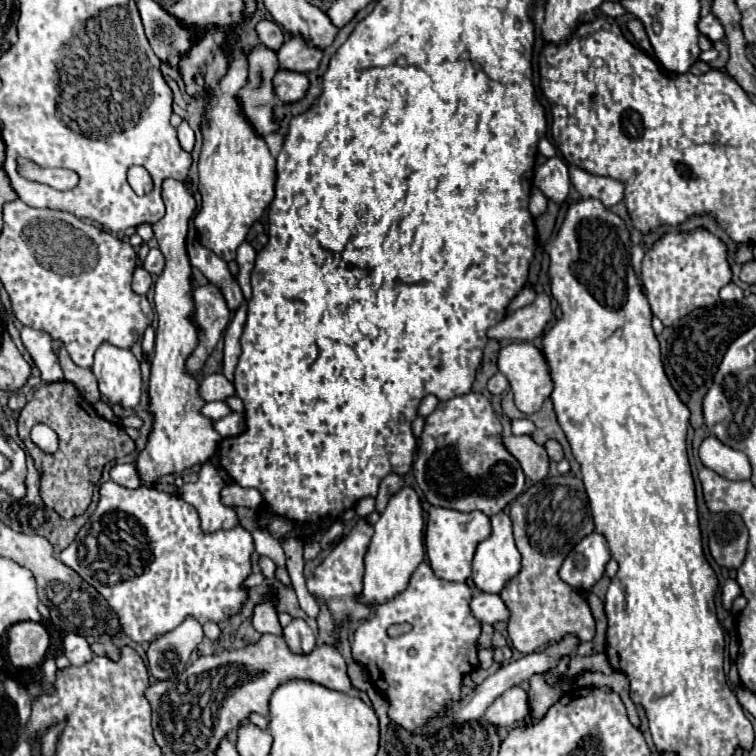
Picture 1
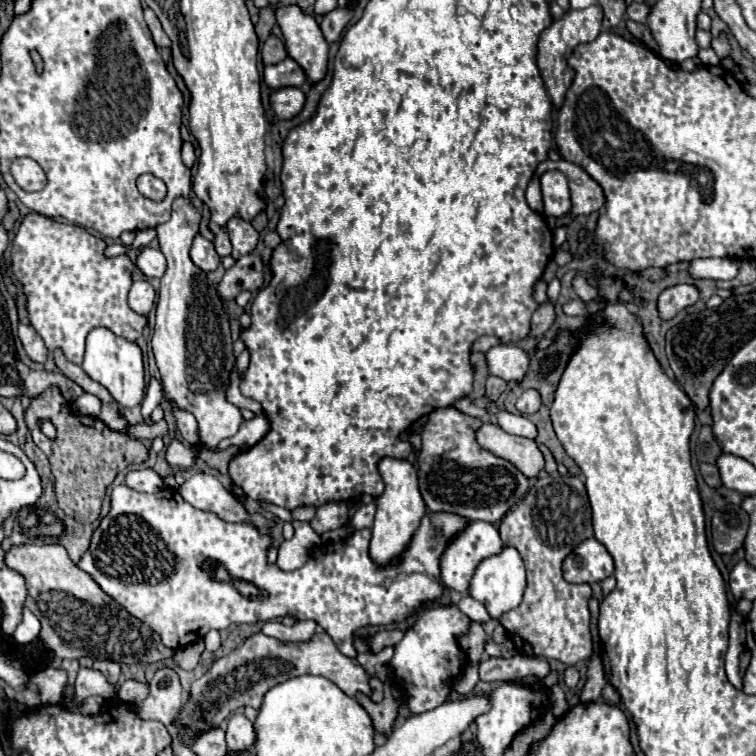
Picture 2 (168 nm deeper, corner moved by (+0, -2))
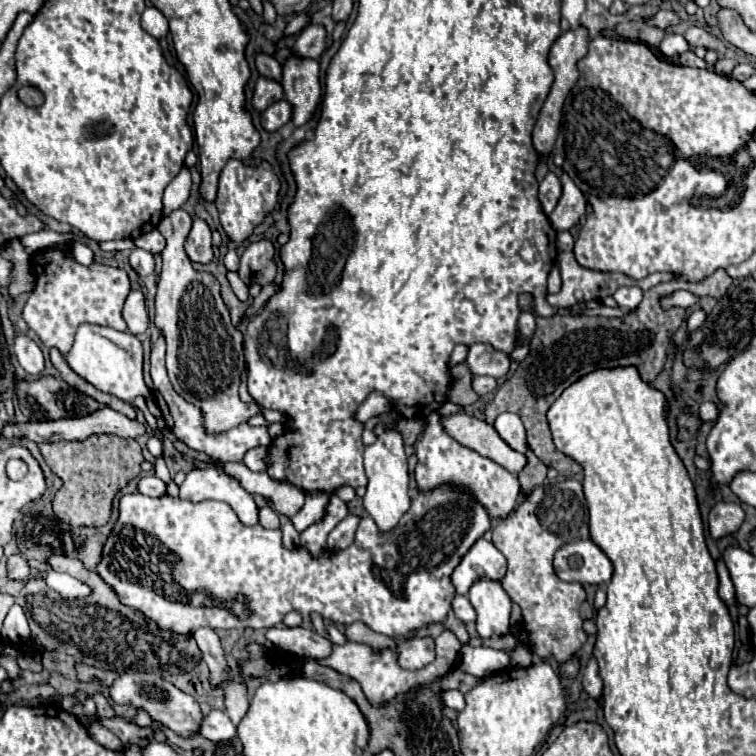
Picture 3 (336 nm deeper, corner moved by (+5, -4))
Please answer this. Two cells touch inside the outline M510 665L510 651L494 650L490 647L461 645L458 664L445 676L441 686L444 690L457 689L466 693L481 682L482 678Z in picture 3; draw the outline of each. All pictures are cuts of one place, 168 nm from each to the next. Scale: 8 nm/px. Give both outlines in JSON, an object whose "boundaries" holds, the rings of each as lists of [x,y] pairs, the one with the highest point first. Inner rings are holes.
{"boundaries":[[[[461,645],[456,669],[478,678],[485,678],[510,665],[510,651],[490,647]]],[[[455,668],[448,674],[445,674],[445,676],[442,676],[441,686],[444,690],[457,689],[461,693],[466,693],[474,686],[477,686],[481,682],[481,679]]]]}

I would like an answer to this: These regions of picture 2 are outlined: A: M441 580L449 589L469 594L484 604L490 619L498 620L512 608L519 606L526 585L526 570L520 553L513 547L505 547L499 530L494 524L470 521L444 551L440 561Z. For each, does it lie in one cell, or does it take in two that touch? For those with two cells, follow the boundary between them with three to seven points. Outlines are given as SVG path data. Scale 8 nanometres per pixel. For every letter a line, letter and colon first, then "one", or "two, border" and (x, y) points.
A: two, border (505, 547), (499, 553), (484, 559), (475, 568), (469, 582), (468, 593)

